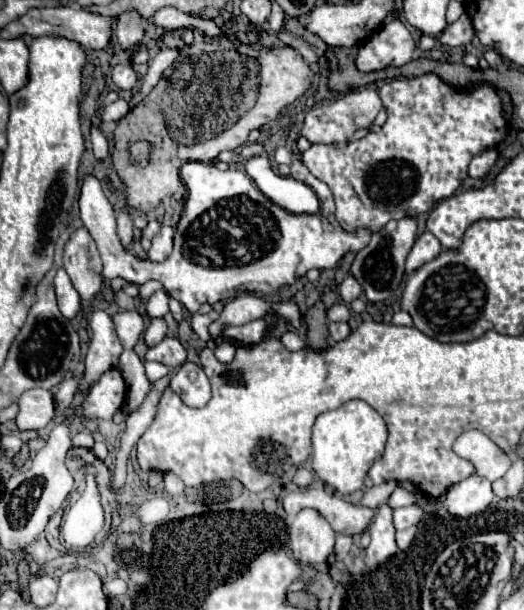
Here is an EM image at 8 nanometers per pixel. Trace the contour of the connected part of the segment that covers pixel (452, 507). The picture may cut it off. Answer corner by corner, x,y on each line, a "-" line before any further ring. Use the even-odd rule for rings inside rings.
471,475
447,491
445,507
455,517
471,517
485,511
493,499
491,483
479,475

